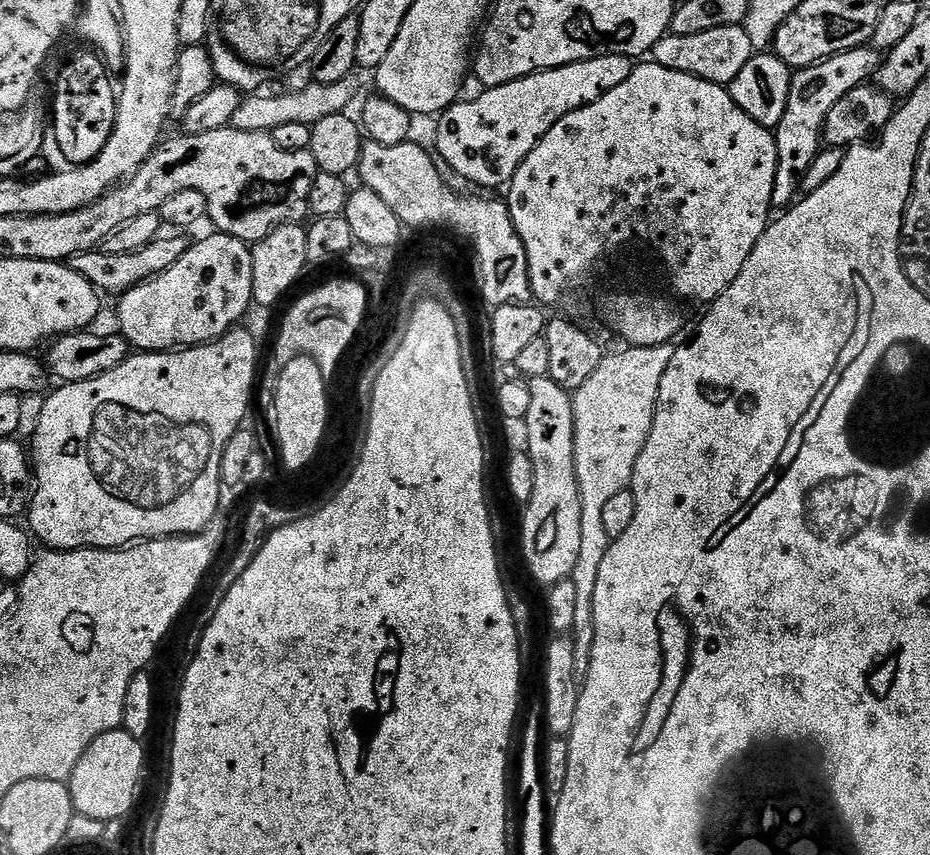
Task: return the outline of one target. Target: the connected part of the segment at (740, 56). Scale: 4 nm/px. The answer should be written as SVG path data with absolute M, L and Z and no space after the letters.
M718 26L718 30L705 30L702 34L663 36L652 48L650 56L658 66L666 66L666 70L678 70L706 82L730 86L753 54L750 34L746 34L743 26Z

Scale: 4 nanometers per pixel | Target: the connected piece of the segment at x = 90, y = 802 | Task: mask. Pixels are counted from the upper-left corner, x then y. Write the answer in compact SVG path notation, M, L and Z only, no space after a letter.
M123 730L107 732L96 739L86 754L78 758L72 779L67 781L73 809L88 818L103 821L127 817L127 812L136 804L140 779L144 776L144 747L141 741Z

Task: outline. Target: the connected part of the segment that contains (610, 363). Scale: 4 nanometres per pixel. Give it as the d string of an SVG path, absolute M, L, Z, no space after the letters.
M671 343L658 346L623 349L605 355L593 376L572 396L574 406L574 466L578 474L578 490L582 502L582 543L578 549L578 562L570 579L578 594L577 612L572 627L574 646L574 678L580 685L590 674L590 658L594 650L594 586L598 583L598 569L612 540L606 534L602 509L614 494L629 491L642 446L650 438L656 413L658 390L662 374L670 366L676 348Z

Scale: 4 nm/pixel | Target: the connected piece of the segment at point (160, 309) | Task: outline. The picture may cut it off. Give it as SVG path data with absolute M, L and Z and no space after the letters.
M225 232L211 235L188 247L186 254L182 254L182 258L178 258L170 270L134 286L119 297L118 332L133 349L140 352L169 352L214 342L237 327L241 323L240 319L247 314L248 307L253 307L251 247L238 238L227 236Z

